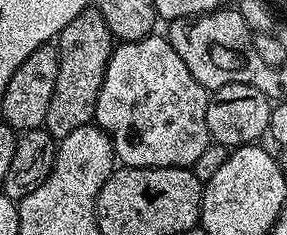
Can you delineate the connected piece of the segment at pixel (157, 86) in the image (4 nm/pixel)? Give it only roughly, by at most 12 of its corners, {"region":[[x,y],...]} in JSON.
{"region":[[168,38],[114,46],[95,122],[126,167],[192,168],[210,92]]}

